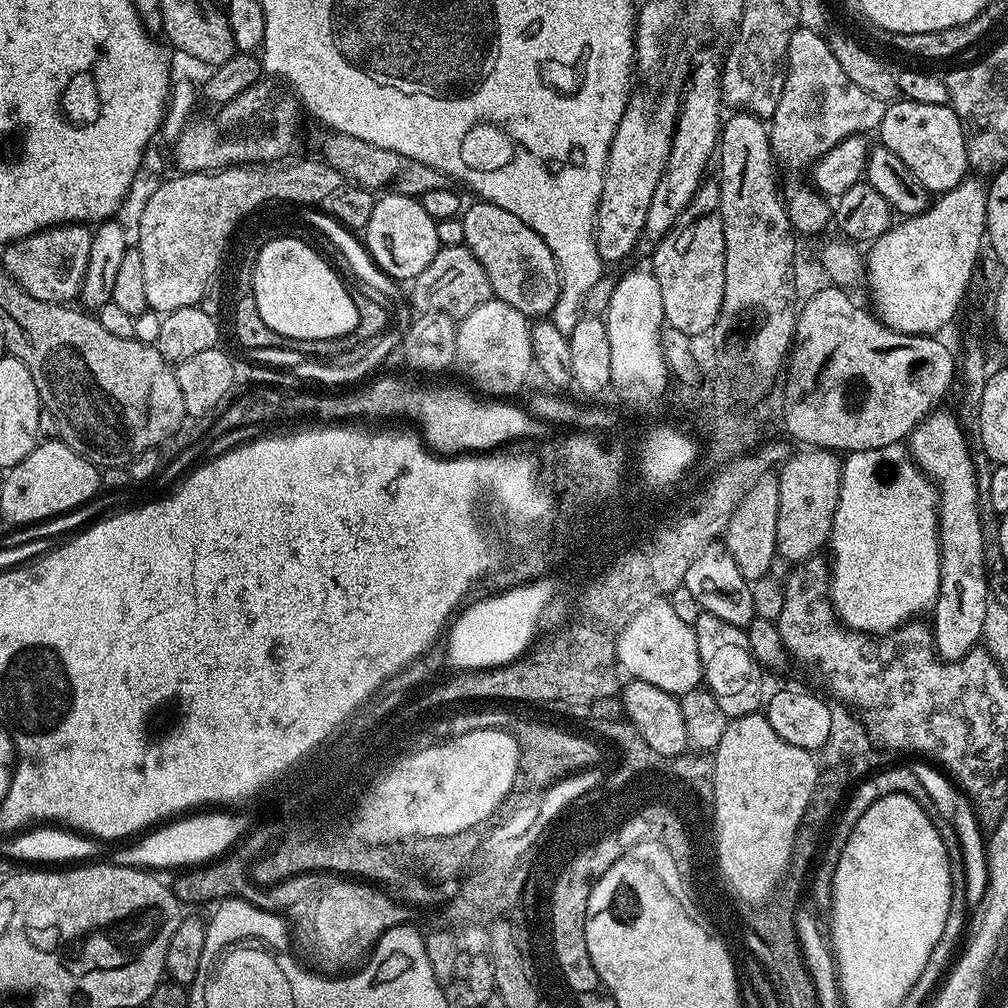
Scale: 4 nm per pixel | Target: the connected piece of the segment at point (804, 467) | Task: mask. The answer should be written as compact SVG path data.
M811 448L800 454L794 454L793 456L787 457L783 461L784 469L778 472L780 478L780 501L778 502L778 514L776 515L776 551L778 553L779 559L792 560L791 562L799 562L807 559L810 556L815 555L821 551L820 547L827 545L829 543L832 534L832 523L834 522L834 514L838 510L838 504L840 502L840 486L844 478L844 466L841 457L837 453L826 449L826 448Z

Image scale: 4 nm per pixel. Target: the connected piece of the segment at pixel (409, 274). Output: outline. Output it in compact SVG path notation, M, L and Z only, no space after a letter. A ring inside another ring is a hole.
M395 194L384 195L388 196L381 200L379 197L373 203L370 222L362 232L363 239L369 254L385 274L397 282L415 281L441 249L437 221L432 220L426 210L422 210L419 199Z

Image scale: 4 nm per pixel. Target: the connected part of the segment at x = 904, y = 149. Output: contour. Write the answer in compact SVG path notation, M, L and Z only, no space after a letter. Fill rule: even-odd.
M897 99L885 107L878 132L884 139L881 140L883 147L902 158L902 162L906 162L906 166L929 193L949 192L969 175L966 128L960 116L948 104L926 106L926 102Z

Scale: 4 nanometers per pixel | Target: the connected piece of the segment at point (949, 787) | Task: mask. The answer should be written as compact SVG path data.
M916 760L912 763L912 774L920 786L921 790L926 794L927 798L930 800L933 808L936 810L935 815L939 818L950 818L958 844L960 846L960 854L962 856L962 866L964 868L964 882L962 881L962 891L966 897L967 907L973 908L978 902L981 901L985 894L985 887L988 884L988 859L987 859L987 849L984 837L982 838L983 831L979 825L978 819L976 819L976 813L972 809L971 801L961 790L952 783L951 779L935 765L928 763L924 760Z

